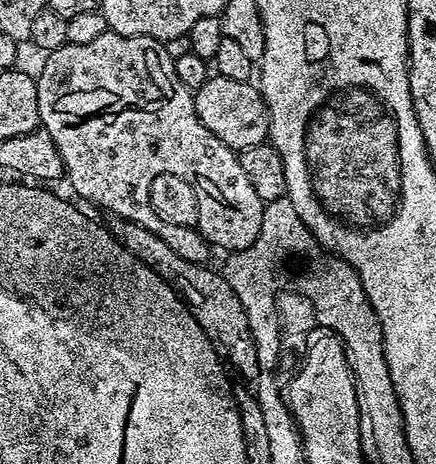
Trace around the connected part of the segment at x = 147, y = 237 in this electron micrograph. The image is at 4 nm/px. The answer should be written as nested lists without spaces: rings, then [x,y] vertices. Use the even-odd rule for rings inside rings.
[[[118,218],[110,222],[112,224],[109,224],[109,231],[118,240],[119,245],[129,250],[129,254],[133,254],[145,266],[149,266],[149,270],[158,274],[179,295],[180,300],[193,314],[197,326],[205,330],[212,344],[225,357],[226,363],[232,369],[235,367],[245,379],[251,380],[247,382],[258,381],[261,369],[257,358],[257,346],[251,333],[249,318],[245,314],[245,306],[241,306],[241,298],[237,298],[237,290],[233,290],[230,279],[207,268],[206,263],[198,264],[189,262],[189,258],[181,258],[181,254],[175,253],[166,242],[161,242],[157,234],[145,230],[143,226],[137,226],[135,222]]]

